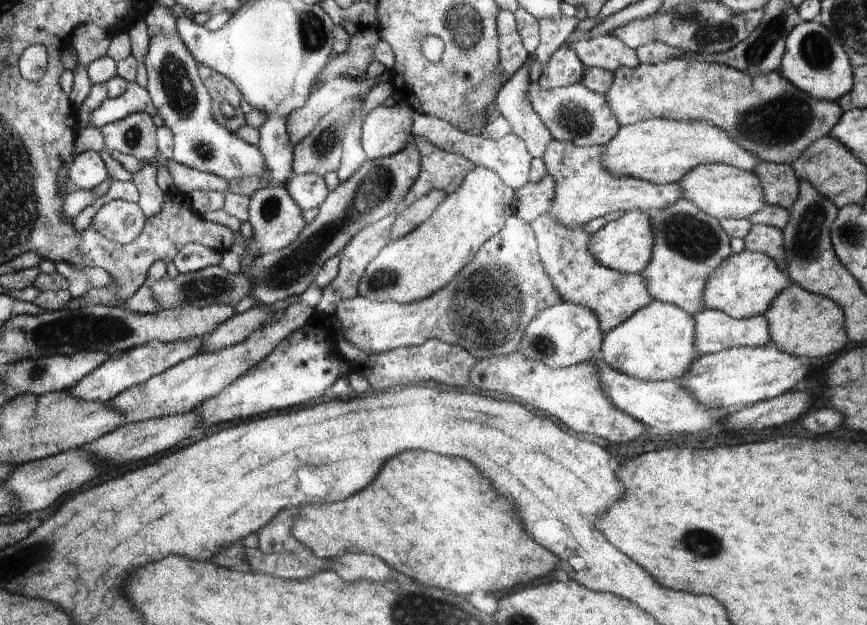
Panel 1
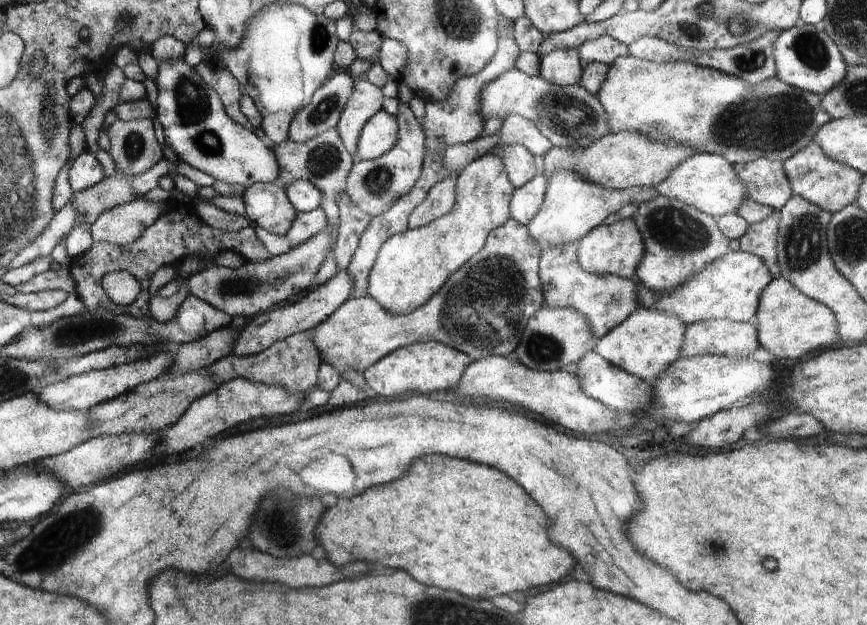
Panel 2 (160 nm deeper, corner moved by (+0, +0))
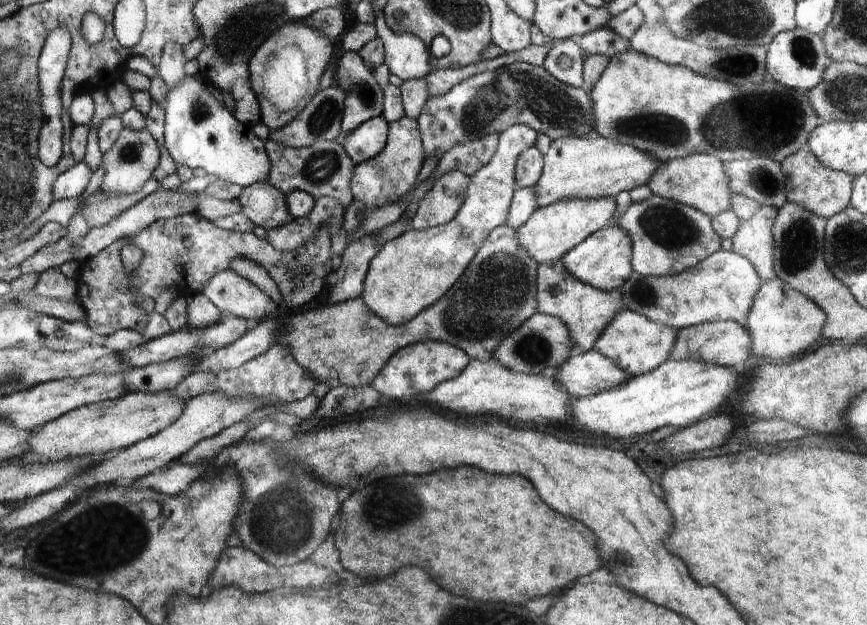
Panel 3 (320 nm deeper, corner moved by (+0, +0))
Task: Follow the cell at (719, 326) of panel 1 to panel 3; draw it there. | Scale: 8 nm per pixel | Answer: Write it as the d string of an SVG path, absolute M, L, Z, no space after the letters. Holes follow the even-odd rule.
M712 321L680 329L678 340L670 352L675 361L693 360L731 368L744 368L750 358L750 332L744 324L734 321Z

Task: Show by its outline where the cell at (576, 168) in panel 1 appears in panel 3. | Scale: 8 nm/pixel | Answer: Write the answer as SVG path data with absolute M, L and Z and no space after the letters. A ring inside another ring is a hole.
M614 197L599 199L563 199L554 205L538 207L532 216L519 226L515 236L537 263L560 261L568 252L586 241L592 233L612 224L616 213Z

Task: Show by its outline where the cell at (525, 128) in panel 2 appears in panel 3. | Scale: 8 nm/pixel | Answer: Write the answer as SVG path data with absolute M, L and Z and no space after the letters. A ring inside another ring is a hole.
M522 123L503 130L490 162L470 176L467 198L452 221L421 231L412 228L383 244L380 253L371 261L360 296L375 315L392 326L404 325L457 284L490 232L506 224L513 200L514 168L523 150L536 144L537 136L536 130Z

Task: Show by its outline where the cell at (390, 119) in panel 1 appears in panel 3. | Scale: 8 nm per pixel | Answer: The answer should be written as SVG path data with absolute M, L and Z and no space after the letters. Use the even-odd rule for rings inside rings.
M380 115L378 118L371 118L370 121L363 122L345 134L340 144L347 151L353 163L362 164L383 152L390 132L390 123Z

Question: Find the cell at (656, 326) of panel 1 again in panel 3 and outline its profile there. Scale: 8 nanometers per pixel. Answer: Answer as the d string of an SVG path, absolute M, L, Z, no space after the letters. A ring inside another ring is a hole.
M624 308L615 314L612 322L603 330L602 336L595 342L595 349L611 359L628 377L633 377L650 372L664 360L668 360L676 340L678 331L675 329L655 323L636 311Z

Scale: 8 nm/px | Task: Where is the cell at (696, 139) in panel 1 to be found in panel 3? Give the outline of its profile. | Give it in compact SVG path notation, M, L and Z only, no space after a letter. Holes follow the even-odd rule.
M596 131L553 140L543 156L543 171L535 184L536 204L545 207L563 199L615 197L624 190L648 184L658 169L658 163L649 156L636 147L600 136Z

